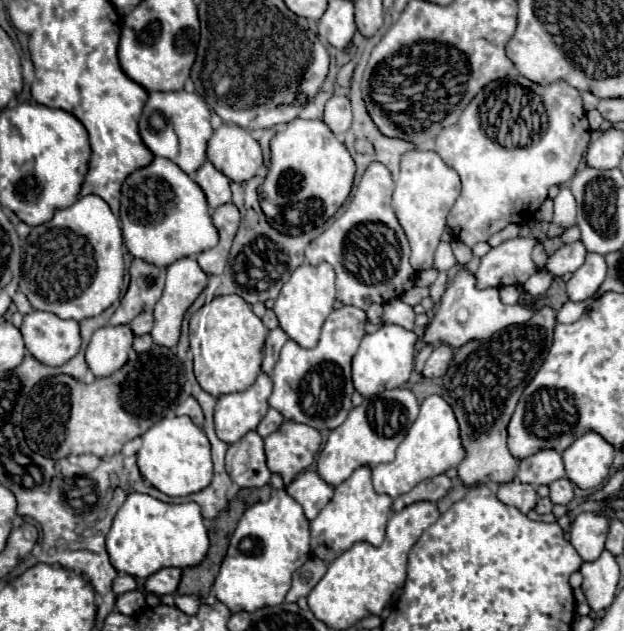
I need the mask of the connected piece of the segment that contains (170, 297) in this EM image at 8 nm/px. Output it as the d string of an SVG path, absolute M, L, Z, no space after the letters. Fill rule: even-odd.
M181 258L177 262L173 262L167 268L167 282L163 288L163 294L155 306L155 322L153 322L153 330L151 330L151 338L153 344L157 346L165 346L165 348L173 348L179 340L179 332L181 332L181 322L183 316L187 312L187 308L197 300L197 296L201 294L201 290L207 284L207 274L199 268L195 258Z

